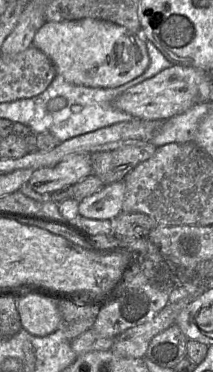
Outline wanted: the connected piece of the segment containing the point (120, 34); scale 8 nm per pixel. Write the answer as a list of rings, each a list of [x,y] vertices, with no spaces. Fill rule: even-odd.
[[[100,19],[46,22],[35,34],[32,45],[53,62],[66,81],[86,87],[114,88],[141,74],[150,64],[145,42],[128,28]]]

